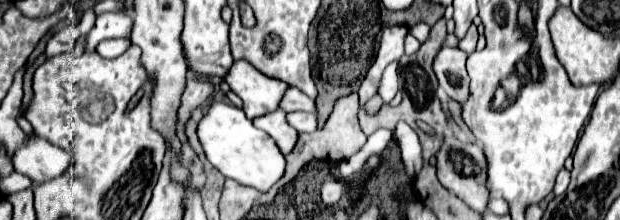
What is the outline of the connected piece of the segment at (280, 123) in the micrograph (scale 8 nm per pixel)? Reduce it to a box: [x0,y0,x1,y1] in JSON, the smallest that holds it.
[254,110,298,154]

